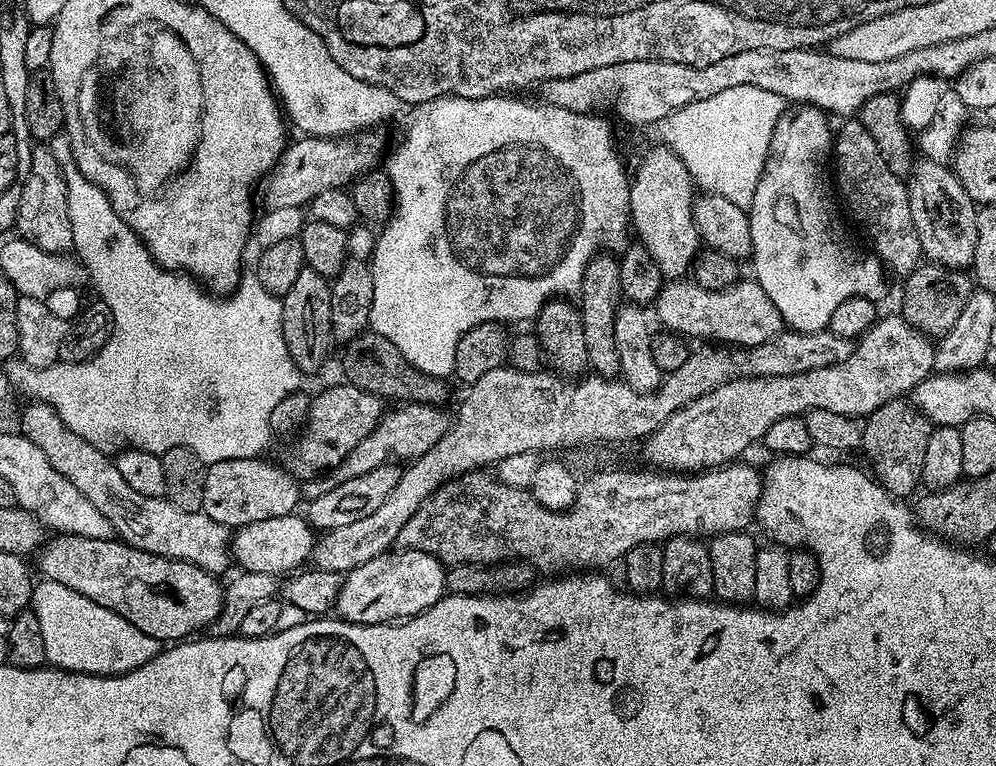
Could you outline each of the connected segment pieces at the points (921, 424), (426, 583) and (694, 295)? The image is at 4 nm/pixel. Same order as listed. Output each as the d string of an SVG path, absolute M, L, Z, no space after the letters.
M901 398L891 400L874 410L864 420L863 451L868 451L872 463L871 475L880 487L897 498L908 498L921 483L922 458L926 458L926 442L930 442L933 423L927 420L915 404Z
M389 550L378 558L370 558L341 579L340 593L334 605L339 619L349 624L391 624L403 622L434 606L445 595L445 565L418 550Z
M744 278L724 290L706 290L694 282L668 282L654 305L663 327L681 337L697 336L700 342L740 344L741 349L756 348L785 331L786 325L778 306L766 298L766 290L755 279Z

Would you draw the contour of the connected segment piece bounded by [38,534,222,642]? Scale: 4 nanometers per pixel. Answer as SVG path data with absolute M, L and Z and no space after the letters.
M67 534L51 538L38 552L39 575L45 580L62 582L62 586L86 594L90 602L122 614L130 626L138 626L150 638L161 642L183 641L199 633L196 632L199 628L207 629L220 613L221 581L190 562L138 550L119 538L103 540Z

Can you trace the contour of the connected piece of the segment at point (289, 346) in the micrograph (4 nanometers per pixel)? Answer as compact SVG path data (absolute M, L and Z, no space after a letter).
M305 267L298 274L294 286L286 290L280 306L280 332L284 335L286 350L301 374L316 372L328 356L328 347L334 344L330 322L330 298L332 286L329 277L318 274L313 268Z

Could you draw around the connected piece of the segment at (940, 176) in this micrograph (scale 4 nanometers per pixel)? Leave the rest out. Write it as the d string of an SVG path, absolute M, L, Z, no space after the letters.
M925 159L915 165L910 179L909 202L922 256L940 267L957 270L971 267L977 241L978 206L962 186L955 171L949 165Z

